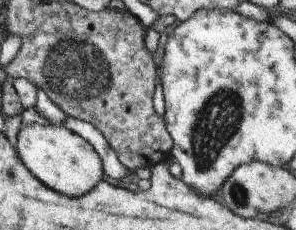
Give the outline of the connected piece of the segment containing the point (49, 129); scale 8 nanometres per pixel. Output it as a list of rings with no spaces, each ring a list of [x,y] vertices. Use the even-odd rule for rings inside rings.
[[[38,124],[20,126],[16,150],[28,172],[54,192],[69,197],[81,197],[101,181],[103,170],[98,154],[86,140],[64,127]]]

